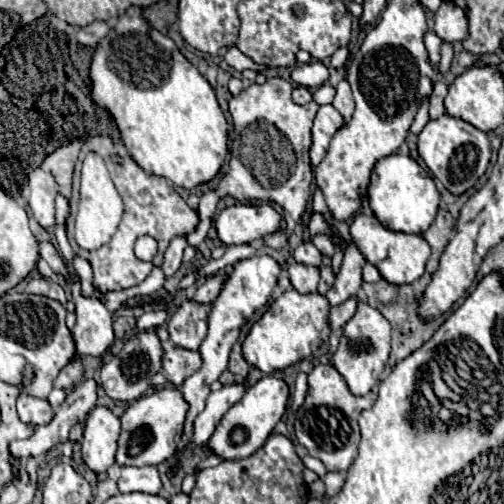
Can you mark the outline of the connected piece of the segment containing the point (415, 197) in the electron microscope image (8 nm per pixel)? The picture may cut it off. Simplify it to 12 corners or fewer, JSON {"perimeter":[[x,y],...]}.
{"perimeter":[[410,156],[376,160],[368,202],[384,228],[422,234],[434,178]]}

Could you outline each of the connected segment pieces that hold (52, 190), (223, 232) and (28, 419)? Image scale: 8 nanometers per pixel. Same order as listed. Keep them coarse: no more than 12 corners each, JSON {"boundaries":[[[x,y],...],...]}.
{"boundaries":[[[36,168],[28,176],[28,206],[42,228],[52,228],[58,184]],[[236,204],[214,222],[224,244],[250,244],[280,230],[270,204]],[[20,396],[18,418],[30,426],[54,416],[46,400]]]}

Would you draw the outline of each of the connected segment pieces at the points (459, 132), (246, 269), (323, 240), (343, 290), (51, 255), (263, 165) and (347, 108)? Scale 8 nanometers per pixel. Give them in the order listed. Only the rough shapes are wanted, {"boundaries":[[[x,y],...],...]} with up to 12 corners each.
{"boundaries":[[[444,114],[420,132],[418,154],[460,196],[484,176],[490,142]],[[268,254],[232,266],[212,302],[204,364],[180,388],[190,446],[210,384],[228,368],[240,328],[266,306],[280,266]],[[324,234],[314,236],[312,244],[324,254],[334,256],[334,246]],[[354,244],[326,298],[332,306],[356,296],[362,286],[364,256]],[[50,242],[40,244],[40,256],[56,274],[72,282],[62,256]],[[284,78],[230,100],[226,174],[200,196],[190,246],[218,200],[274,202],[290,226],[310,200],[318,104]],[[340,80],[332,106],[350,122],[354,100],[348,80]]]}

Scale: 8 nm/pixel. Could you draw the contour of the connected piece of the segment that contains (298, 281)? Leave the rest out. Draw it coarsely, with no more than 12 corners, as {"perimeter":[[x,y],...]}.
{"perimeter":[[290,262],[288,274],[294,290],[314,292],[320,268]]}

